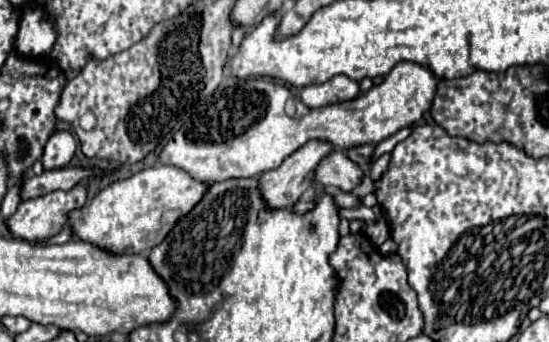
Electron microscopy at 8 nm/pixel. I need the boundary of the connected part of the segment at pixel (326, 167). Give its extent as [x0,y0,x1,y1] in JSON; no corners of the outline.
[314,149,364,193]

